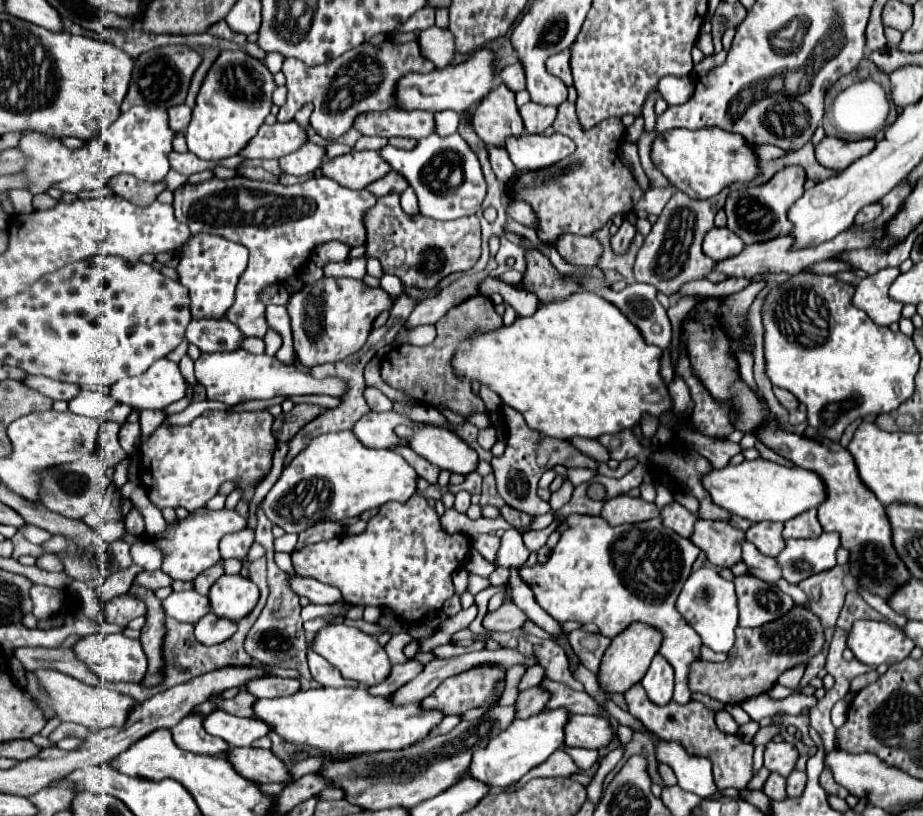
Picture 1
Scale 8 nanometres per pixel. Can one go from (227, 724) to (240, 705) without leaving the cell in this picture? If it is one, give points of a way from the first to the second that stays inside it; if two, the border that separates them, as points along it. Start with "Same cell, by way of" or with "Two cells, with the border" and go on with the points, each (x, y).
Two cells, with the border (217, 708), (222, 709), (222, 711), (227, 711), (228, 713), (230, 713), (230, 715), (235, 715), (236, 717), (252, 719), (259, 718)

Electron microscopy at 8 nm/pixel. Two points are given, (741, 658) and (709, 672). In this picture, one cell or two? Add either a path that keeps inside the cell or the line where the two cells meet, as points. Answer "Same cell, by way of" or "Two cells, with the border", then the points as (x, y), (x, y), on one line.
Same cell, by way of (727, 672)

